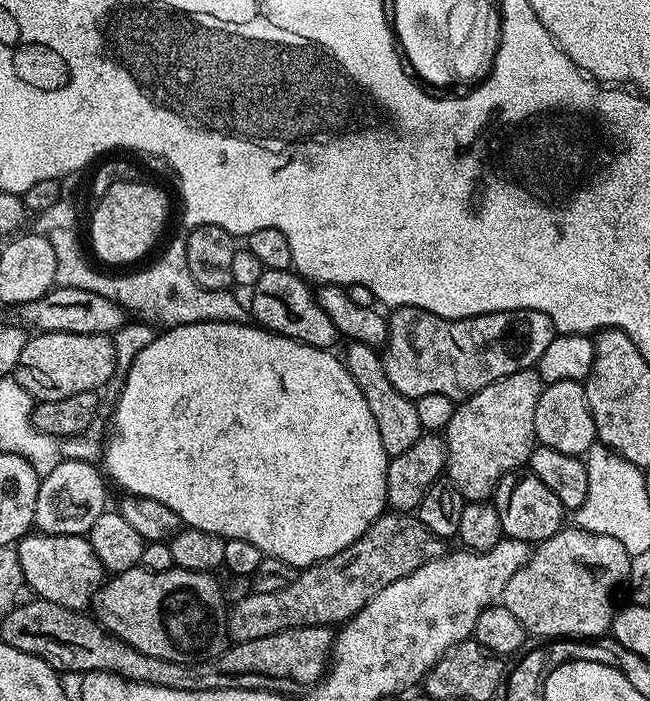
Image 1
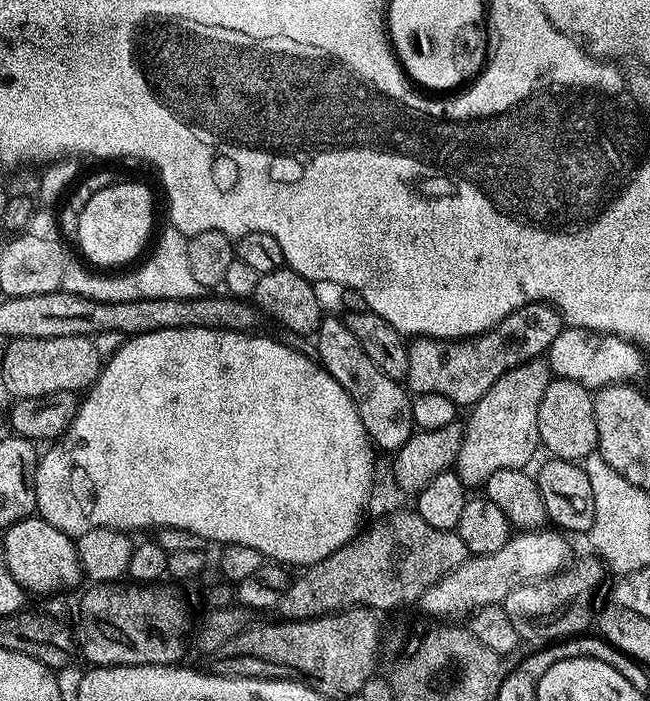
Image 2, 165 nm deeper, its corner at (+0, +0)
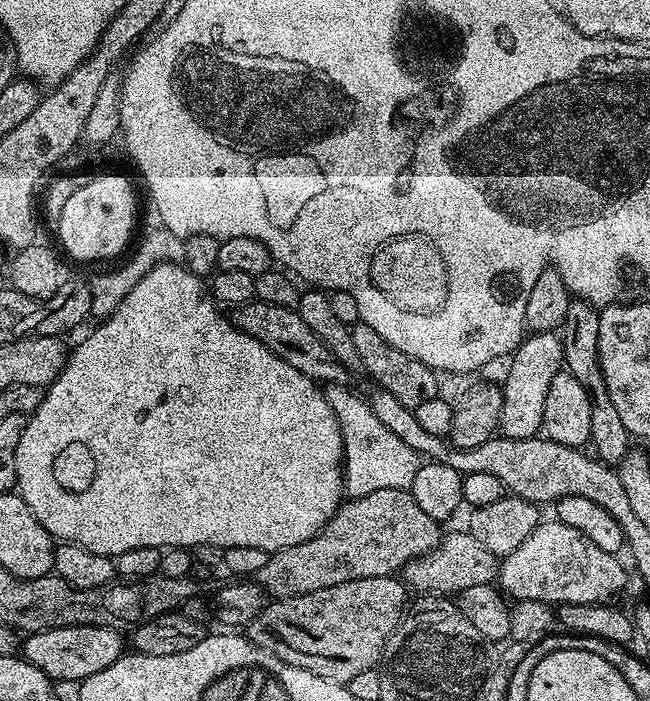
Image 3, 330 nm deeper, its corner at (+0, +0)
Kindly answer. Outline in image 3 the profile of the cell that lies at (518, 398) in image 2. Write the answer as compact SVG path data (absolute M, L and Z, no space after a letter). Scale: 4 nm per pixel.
M556 332L525 335L508 362L508 373L502 379L504 397L499 431L510 438L530 438L543 429L542 410L546 410L546 390L550 390L550 382L554 382L556 375L565 367L561 337Z

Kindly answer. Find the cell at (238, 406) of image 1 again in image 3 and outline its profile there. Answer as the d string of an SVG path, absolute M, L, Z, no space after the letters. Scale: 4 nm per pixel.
M183 263L154 266L154 270L150 270L150 274L143 276L138 282L138 286L134 286L134 290L130 290L130 294L126 294L126 298L122 298L118 307L103 322L97 323L100 325L73 352L71 349L67 353L64 369L60 371L54 383L47 385L41 398L41 404L37 406L35 412L27 417L27 424L21 430L21 437L18 438L15 487L18 489L18 495L26 502L26 506L30 506L34 518L38 518L40 525L57 541L80 544L86 550L94 550L94 554L106 554L113 558L122 554L122 550L135 550L138 546L150 546L161 550L169 548L192 550L200 543L212 543L214 546L224 549L234 546L258 546L258 550L266 550L271 554L286 546L298 546L298 542L306 542L317 536L324 529L330 517L335 514L336 509L340 507L342 497L345 495L344 469L342 467L344 462L343 438L339 430L338 418L335 416L334 410L330 408L327 398L324 397L323 387L317 381L306 378L306 374L294 370L294 366L290 366L290 362L282 362L282 358L278 358L278 354L266 350L266 346L262 346L262 342L258 342L258 338L250 338L250 334L234 327L231 319L225 313L224 316L220 313L223 311L212 299L209 289L207 287L196 288L196 284L198 284L198 277L190 269L184 267Z

